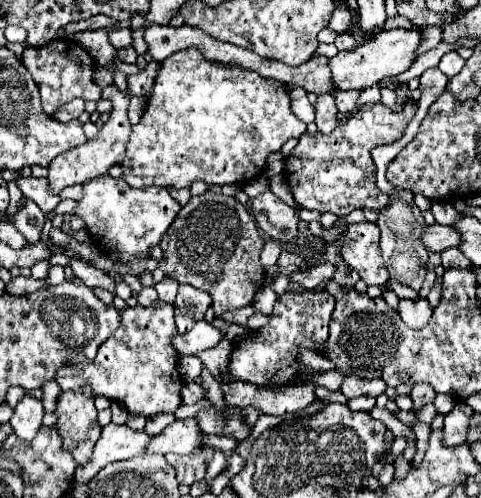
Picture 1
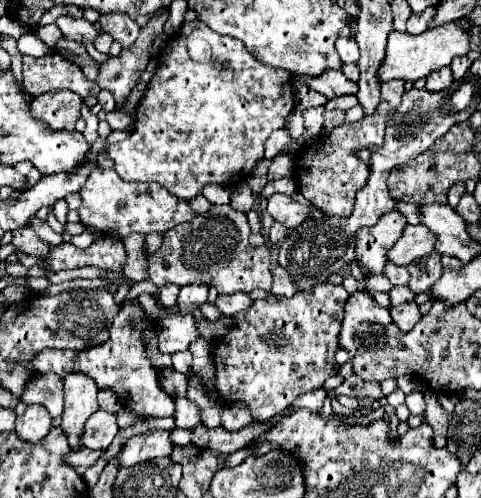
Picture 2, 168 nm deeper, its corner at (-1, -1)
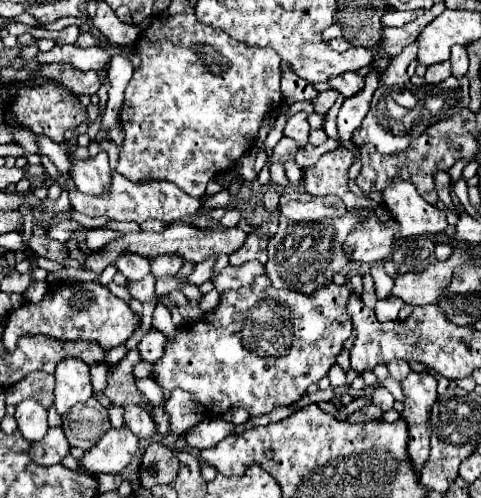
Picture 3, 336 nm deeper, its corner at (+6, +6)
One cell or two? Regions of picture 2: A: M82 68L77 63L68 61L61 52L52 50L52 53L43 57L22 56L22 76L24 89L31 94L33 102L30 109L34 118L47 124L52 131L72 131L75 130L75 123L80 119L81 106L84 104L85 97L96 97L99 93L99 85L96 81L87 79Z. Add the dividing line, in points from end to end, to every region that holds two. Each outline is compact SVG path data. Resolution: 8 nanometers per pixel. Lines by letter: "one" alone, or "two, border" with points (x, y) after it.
A: two, border (33, 98), (42, 92), (58, 89), (71, 90), (83, 98)

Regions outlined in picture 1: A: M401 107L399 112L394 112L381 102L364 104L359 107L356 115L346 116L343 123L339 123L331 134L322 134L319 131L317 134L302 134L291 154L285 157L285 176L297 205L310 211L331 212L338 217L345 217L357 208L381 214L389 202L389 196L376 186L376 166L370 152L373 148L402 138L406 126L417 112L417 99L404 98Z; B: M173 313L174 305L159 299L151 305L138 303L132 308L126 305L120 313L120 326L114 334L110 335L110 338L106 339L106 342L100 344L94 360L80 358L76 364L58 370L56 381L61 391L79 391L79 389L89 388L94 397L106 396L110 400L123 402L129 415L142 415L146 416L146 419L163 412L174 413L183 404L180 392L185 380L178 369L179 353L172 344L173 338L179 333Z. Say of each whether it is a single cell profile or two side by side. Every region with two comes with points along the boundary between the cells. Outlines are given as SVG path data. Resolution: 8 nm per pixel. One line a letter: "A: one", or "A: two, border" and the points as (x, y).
A: one
B: one

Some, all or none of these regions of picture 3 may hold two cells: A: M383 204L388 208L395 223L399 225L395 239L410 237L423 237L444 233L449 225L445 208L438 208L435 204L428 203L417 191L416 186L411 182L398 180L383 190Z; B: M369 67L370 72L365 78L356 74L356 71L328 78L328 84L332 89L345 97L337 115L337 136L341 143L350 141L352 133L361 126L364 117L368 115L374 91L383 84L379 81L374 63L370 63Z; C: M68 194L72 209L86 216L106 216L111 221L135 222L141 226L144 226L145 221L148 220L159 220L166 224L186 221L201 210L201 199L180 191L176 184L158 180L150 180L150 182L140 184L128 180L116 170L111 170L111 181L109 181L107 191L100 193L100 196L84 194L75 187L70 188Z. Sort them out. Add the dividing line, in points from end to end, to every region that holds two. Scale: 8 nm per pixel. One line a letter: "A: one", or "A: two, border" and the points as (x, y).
A: one
B: two, border (364, 78), (363, 85), (356, 93), (345, 98)
C: one

